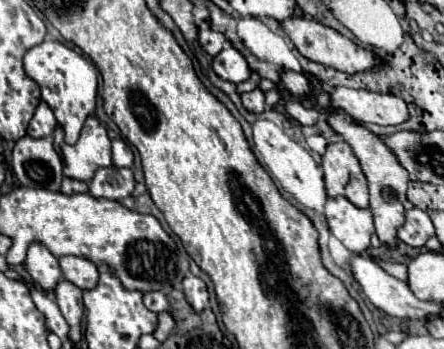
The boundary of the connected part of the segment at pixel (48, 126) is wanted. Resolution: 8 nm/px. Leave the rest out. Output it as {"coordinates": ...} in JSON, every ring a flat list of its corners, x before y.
{"coordinates":[[42,100,28,124,28,134,32,138,42,138,42,136,50,136,54,128,56,128,56,116,52,114,52,110,48,110,48,106,44,106]]}

